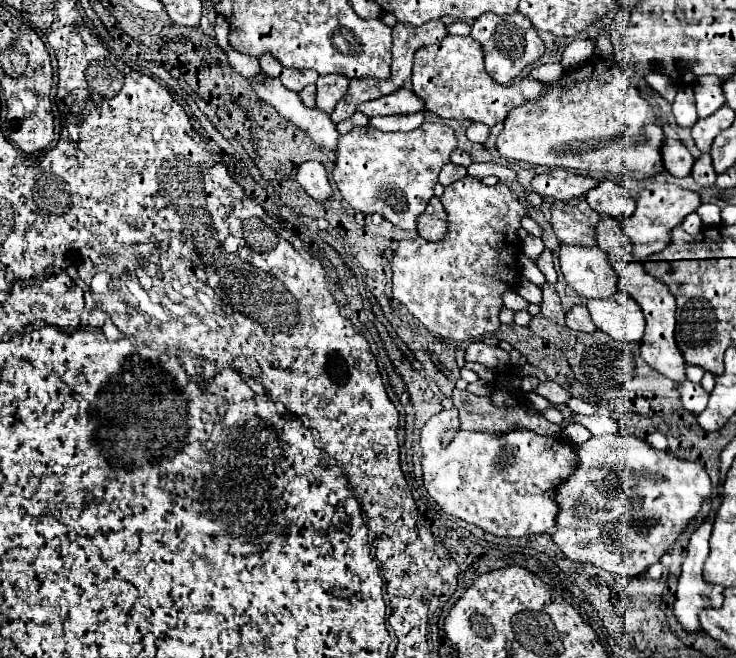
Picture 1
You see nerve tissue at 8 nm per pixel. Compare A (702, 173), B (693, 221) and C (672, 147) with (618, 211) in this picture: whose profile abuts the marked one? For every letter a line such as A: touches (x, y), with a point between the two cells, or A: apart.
A: apart
B: apart
C: apart

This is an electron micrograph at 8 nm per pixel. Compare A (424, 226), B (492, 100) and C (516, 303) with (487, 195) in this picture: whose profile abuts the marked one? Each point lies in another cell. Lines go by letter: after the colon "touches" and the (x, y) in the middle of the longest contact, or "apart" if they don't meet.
A: touches (445, 221)
B: apart
C: touches (504, 294)

